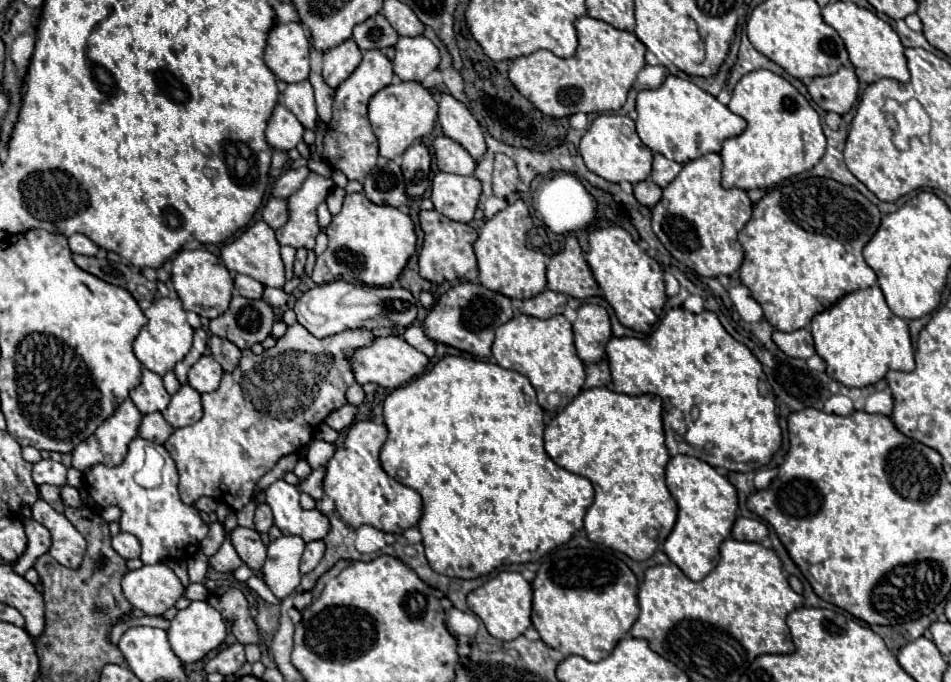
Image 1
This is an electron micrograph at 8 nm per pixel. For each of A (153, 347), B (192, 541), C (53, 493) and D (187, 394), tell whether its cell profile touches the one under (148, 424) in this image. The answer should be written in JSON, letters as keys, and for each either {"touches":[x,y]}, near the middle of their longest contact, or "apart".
{"A":"apart","B":{"touches":[150,440]},"C":"apart","D":{"touches":[167,420]}}

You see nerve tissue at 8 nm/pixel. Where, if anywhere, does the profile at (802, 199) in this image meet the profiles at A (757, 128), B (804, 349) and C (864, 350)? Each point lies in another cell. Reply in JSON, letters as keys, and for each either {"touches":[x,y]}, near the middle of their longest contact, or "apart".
{"A":{"touches":[781,183]},"B":{"touches":[791,330]},"C":{"touches":[837,300]}}

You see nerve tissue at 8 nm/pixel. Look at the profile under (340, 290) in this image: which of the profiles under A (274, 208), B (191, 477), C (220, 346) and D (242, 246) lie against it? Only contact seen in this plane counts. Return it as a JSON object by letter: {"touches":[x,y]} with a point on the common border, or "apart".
{"A":"apart","B":{"touches":[332,334]},"C":"apart","D":"apart"}

